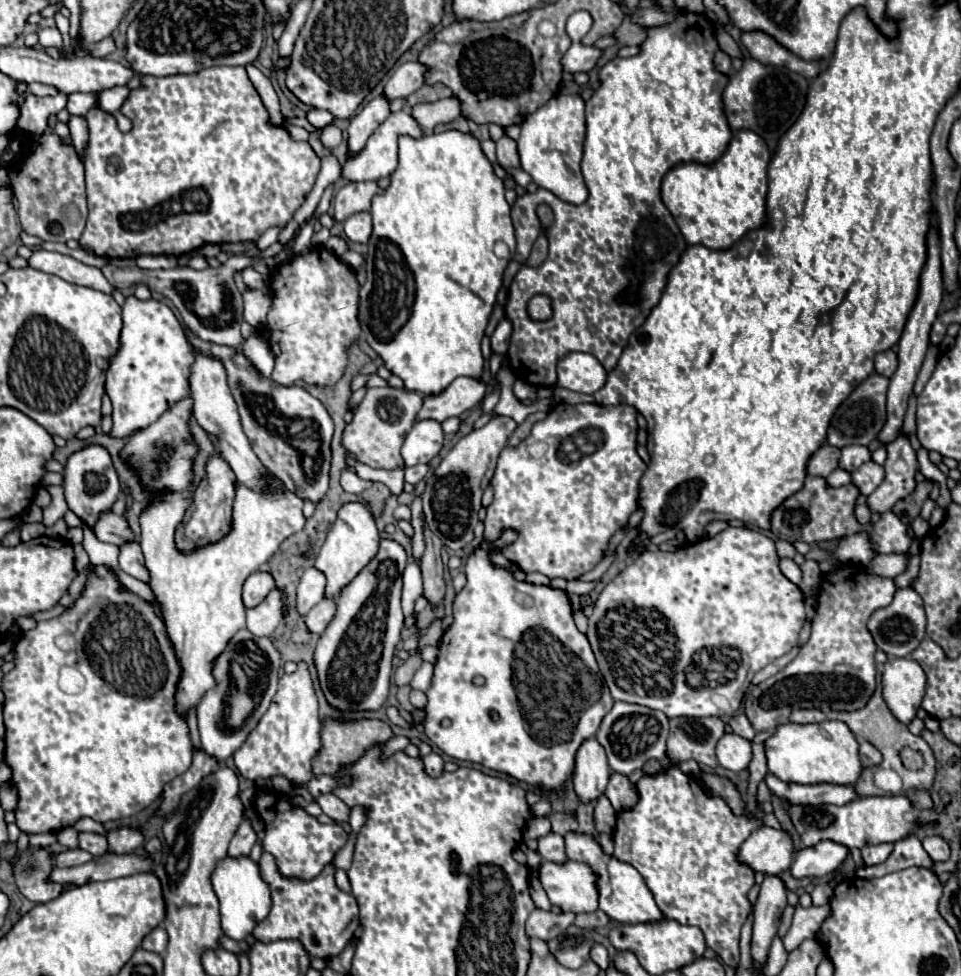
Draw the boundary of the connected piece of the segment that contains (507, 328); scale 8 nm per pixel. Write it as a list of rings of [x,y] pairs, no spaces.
[[[501,319],[497,329],[495,329],[495,333],[491,335],[491,349],[493,349],[493,353],[505,355],[507,349],[509,349],[509,339],[511,339],[511,321]]]

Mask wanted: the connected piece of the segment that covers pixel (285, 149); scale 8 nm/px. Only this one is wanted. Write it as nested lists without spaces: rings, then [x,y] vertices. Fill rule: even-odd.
[[[205,67],[193,75],[169,75],[169,77],[141,77],[143,87],[133,89],[131,95],[123,101],[121,113],[133,121],[133,129],[129,133],[121,133],[113,115],[105,113],[99,107],[91,107],[87,117],[89,123],[89,143],[85,147],[85,179],[87,179],[87,201],[89,201],[89,217],[85,231],[79,237],[79,247],[97,257],[109,259],[135,259],[139,255],[185,255],[189,251],[199,249],[201,245],[213,243],[239,243],[239,241],[257,241],[269,227],[283,229],[295,215],[295,211],[303,205],[305,197],[315,185],[315,177],[319,173],[321,161],[311,149],[307,141],[295,141],[289,131],[281,125],[269,123],[269,113],[255,91],[253,83],[247,77],[243,67]]]

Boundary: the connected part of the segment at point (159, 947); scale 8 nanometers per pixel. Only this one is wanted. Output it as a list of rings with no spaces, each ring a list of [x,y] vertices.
[[[155,927],[141,943],[141,947],[145,951],[153,951],[153,953],[163,953],[165,947],[167,947],[167,931],[163,927]]]

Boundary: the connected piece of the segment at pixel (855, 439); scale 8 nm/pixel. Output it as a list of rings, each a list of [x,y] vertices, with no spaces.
[[[871,373],[835,411],[831,423],[829,423],[829,431],[827,431],[827,443],[833,447],[847,447],[847,445],[869,445],[879,429],[883,427],[885,421],[885,397],[887,397],[887,389],[889,389],[889,379],[879,375],[879,373]]]

